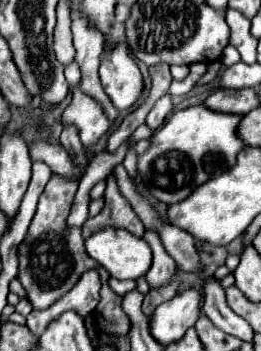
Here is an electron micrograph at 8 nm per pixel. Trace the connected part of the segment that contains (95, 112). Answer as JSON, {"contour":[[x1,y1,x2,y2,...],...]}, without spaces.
{"contour":[[79,88,73,90,73,100,65,108,61,124,75,126,85,148,95,146,111,126,107,116,103,114,103,108,99,108,99,104,95,104,95,100,83,94]]}

